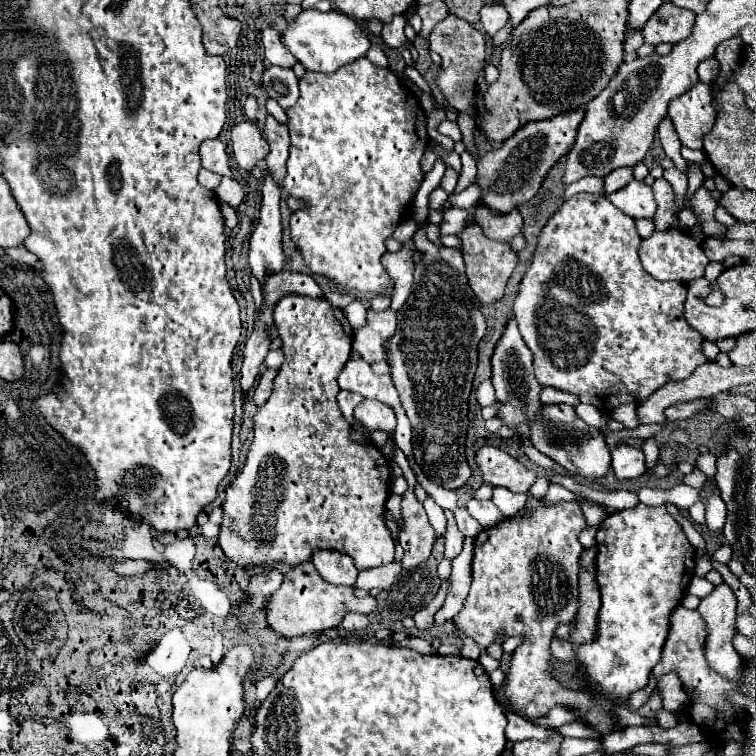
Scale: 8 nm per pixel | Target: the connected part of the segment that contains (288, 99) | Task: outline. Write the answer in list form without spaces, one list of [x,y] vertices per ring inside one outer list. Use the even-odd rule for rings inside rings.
[[[270,66],[264,72],[264,88],[270,98],[274,98],[284,110],[292,108],[298,100],[298,78],[292,70]]]

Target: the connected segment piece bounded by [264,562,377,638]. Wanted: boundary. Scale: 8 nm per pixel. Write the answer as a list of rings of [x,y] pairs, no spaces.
[[[312,562],[294,566],[286,576],[282,586],[272,594],[272,598],[264,604],[266,608],[266,622],[268,626],[282,634],[284,638],[304,636],[304,634],[320,634],[322,630],[334,628],[342,622],[348,612],[370,614],[377,608],[377,601],[372,596],[358,598],[354,596],[352,586],[334,586],[320,578],[318,570]]]

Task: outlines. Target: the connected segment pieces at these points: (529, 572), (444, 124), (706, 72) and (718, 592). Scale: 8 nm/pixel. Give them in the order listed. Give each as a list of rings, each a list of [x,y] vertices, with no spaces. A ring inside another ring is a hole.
[[[528,498],[526,510],[530,512],[528,516],[516,514],[514,518],[506,518],[498,526],[486,528],[476,536],[474,544],[474,560],[472,560],[472,586],[470,594],[466,598],[464,610],[454,618],[454,624],[462,628],[468,636],[472,636],[478,646],[484,650],[494,642],[498,634],[502,636],[524,636],[522,646],[518,646],[512,654],[512,670],[506,682],[506,698],[510,702],[512,710],[522,710],[528,718],[538,718],[546,716],[554,706],[566,706],[570,710],[578,712],[578,718],[594,728],[600,736],[610,734],[610,730],[616,724],[622,726],[654,726],[658,725],[656,718],[644,718],[636,710],[632,712],[626,704],[616,706],[610,700],[600,700],[598,696],[592,698],[588,692],[578,692],[578,690],[566,690],[562,688],[552,676],[550,676],[550,640],[554,636],[554,630],[558,624],[572,624],[572,614],[576,614],[576,582],[578,582],[578,562],[582,554],[582,546],[578,542],[580,530],[587,527],[582,510],[574,502],[560,502],[556,506],[542,506],[540,498]],[[572,518],[582,518],[582,524],[574,524]]]
[[[448,118],[446,120],[442,120],[440,124],[438,124],[438,128],[436,128],[442,136],[448,136],[448,138],[452,138],[452,140],[462,140],[462,134],[460,134],[460,128],[456,126],[456,122],[450,122]]]
[[[715,56],[702,61],[697,67],[699,81],[711,84],[719,74],[719,62]]]
[[[720,584],[714,588],[714,592],[710,596],[702,598],[702,602],[696,610],[700,612],[700,616],[706,624],[706,630],[708,630],[708,636],[704,642],[704,654],[706,654],[710,670],[720,674],[722,678],[738,682],[742,678],[742,658],[738,656],[738,652],[732,646],[732,638],[736,634],[736,596],[734,596],[734,592],[730,590],[728,584]]]

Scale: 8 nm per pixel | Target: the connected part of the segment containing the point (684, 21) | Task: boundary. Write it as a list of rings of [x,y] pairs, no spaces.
[[[664,2],[646,22],[646,28],[642,28],[644,42],[652,46],[658,46],[662,42],[678,44],[692,32],[694,18],[696,16],[690,10],[672,6],[672,2]]]

